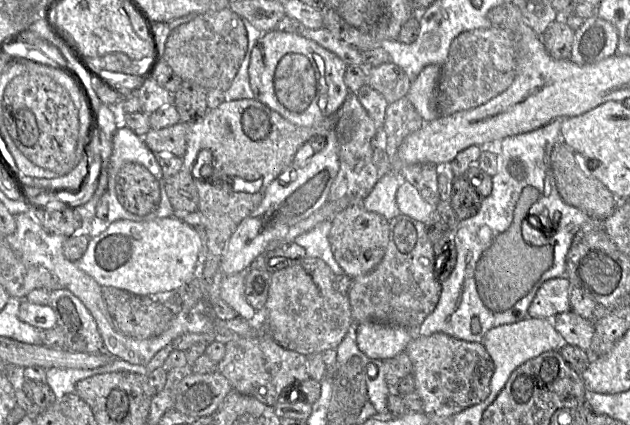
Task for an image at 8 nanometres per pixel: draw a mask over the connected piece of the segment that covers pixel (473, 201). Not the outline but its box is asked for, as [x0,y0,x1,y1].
[449,176,483,221]

